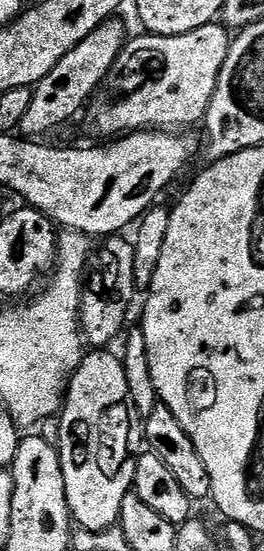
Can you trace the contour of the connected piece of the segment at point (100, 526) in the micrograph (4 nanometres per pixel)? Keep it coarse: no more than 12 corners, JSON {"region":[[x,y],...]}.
{"region":[[89,350],[59,451],[69,515],[104,534],[133,491],[127,374]]}

